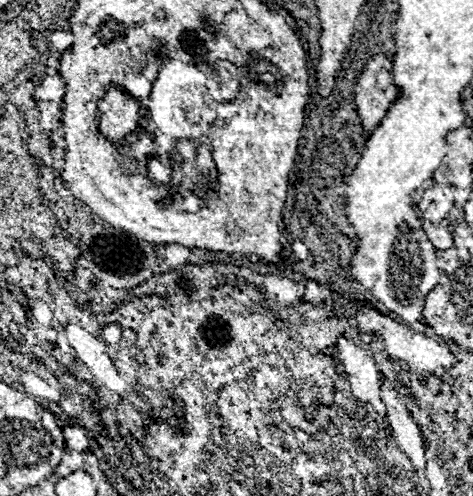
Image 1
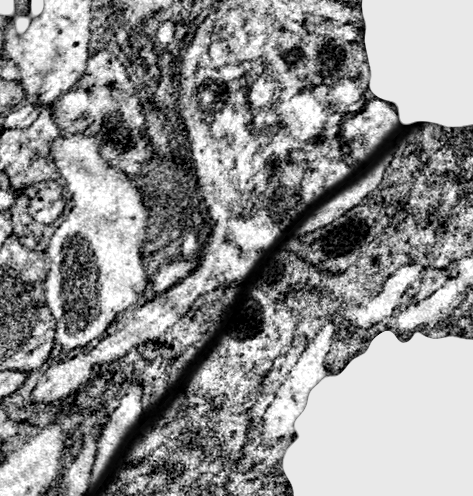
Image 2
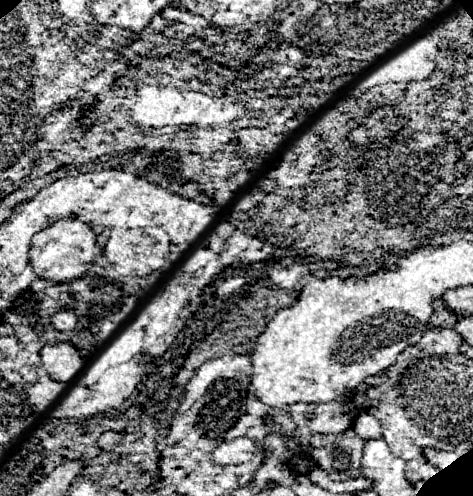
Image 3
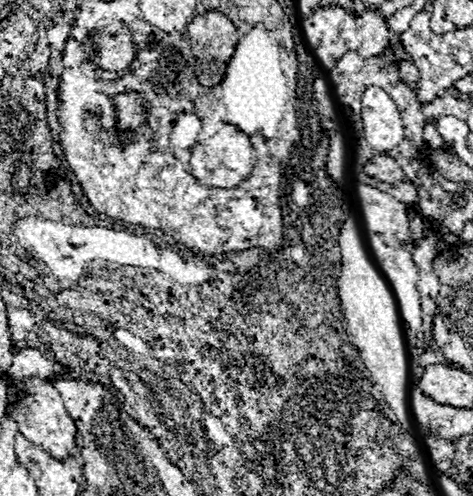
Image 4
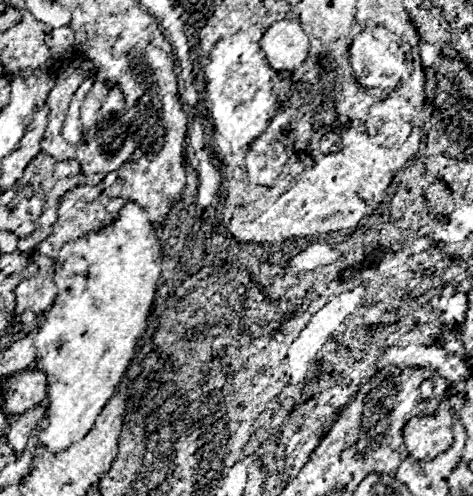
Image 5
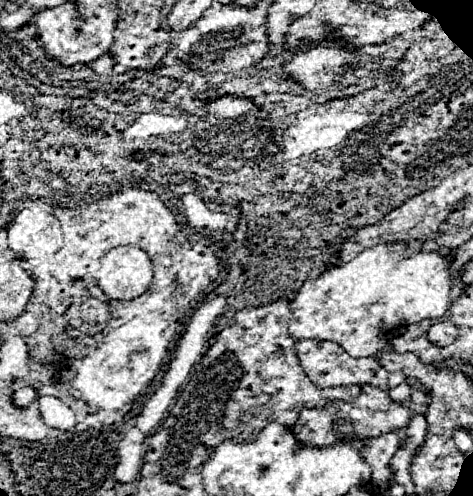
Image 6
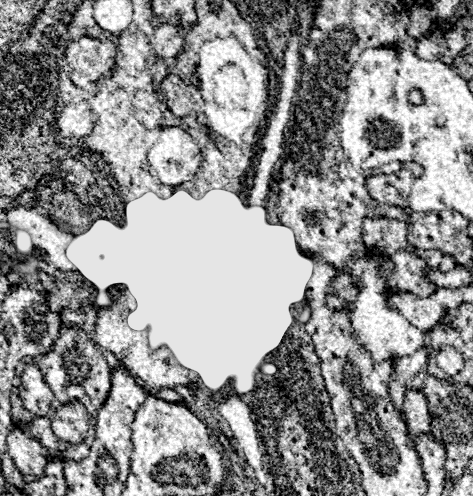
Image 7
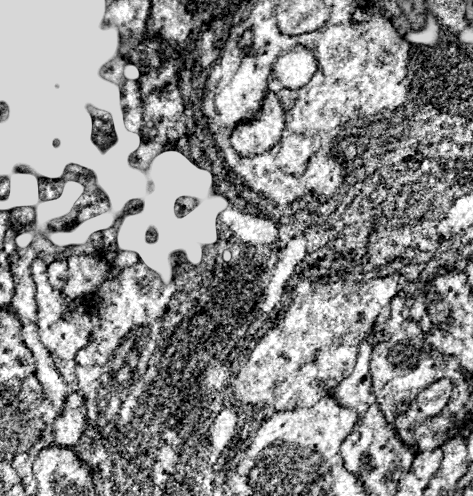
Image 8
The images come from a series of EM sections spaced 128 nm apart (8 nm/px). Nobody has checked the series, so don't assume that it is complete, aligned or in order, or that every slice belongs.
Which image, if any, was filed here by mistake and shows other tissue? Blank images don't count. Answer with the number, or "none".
none

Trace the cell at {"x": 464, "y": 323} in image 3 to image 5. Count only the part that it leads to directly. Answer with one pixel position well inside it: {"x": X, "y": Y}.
{"x": 23, "y": 392}

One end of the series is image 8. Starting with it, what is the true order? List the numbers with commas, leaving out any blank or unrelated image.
8, 7, 6, 5, 4, 3, 2, 1

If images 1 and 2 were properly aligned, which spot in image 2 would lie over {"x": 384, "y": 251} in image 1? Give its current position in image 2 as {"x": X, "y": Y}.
{"x": 95, "y": 258}

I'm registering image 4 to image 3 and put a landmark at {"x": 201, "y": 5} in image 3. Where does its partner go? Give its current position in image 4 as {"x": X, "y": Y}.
{"x": 21, "y": 381}

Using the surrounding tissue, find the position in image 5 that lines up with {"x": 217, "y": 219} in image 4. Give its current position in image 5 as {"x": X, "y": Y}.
{"x": 269, "y": 222}

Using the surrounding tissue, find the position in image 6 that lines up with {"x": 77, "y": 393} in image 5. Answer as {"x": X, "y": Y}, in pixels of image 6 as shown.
{"x": 450, "y": 250}

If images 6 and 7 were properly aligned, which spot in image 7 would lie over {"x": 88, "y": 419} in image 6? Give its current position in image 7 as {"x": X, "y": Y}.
{"x": 245, "y": 22}

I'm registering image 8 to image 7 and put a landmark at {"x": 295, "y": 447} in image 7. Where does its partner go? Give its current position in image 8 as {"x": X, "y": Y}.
{"x": 177, "y": 447}

